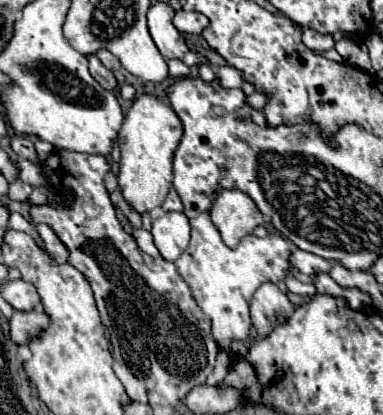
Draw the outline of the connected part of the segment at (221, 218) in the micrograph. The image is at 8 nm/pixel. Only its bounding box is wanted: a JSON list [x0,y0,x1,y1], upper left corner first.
[210,191,264,247]

